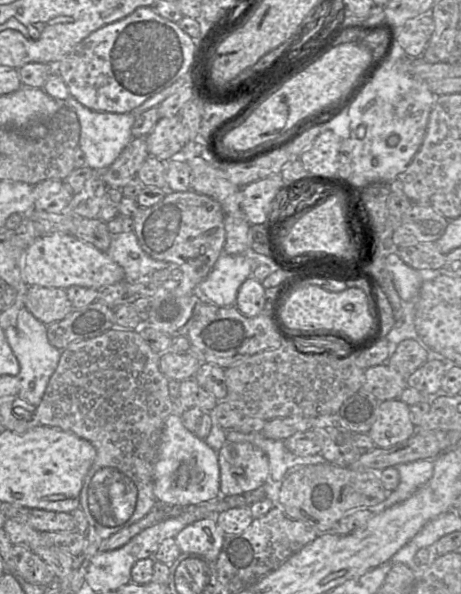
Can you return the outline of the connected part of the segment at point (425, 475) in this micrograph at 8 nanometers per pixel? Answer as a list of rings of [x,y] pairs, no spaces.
[[[417,460],[400,464],[396,468],[400,475],[398,487],[390,493],[386,500],[369,508],[368,511],[377,514],[395,503],[406,500],[416,489],[430,480],[433,475],[434,465],[433,460]]]

